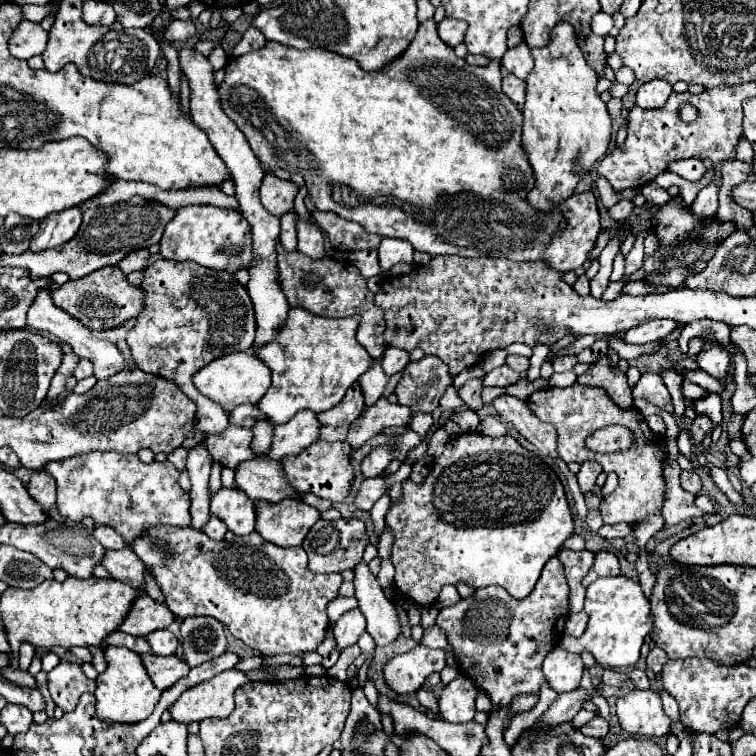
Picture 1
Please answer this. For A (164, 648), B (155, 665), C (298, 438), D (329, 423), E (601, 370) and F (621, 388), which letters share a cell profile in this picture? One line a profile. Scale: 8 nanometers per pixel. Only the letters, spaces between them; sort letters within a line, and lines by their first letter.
A
B
C
D
E F

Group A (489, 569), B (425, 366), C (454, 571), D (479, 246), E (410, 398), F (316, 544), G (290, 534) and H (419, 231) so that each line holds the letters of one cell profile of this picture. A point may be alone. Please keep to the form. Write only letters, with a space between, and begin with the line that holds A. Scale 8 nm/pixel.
A C
B E
D H
F
G

